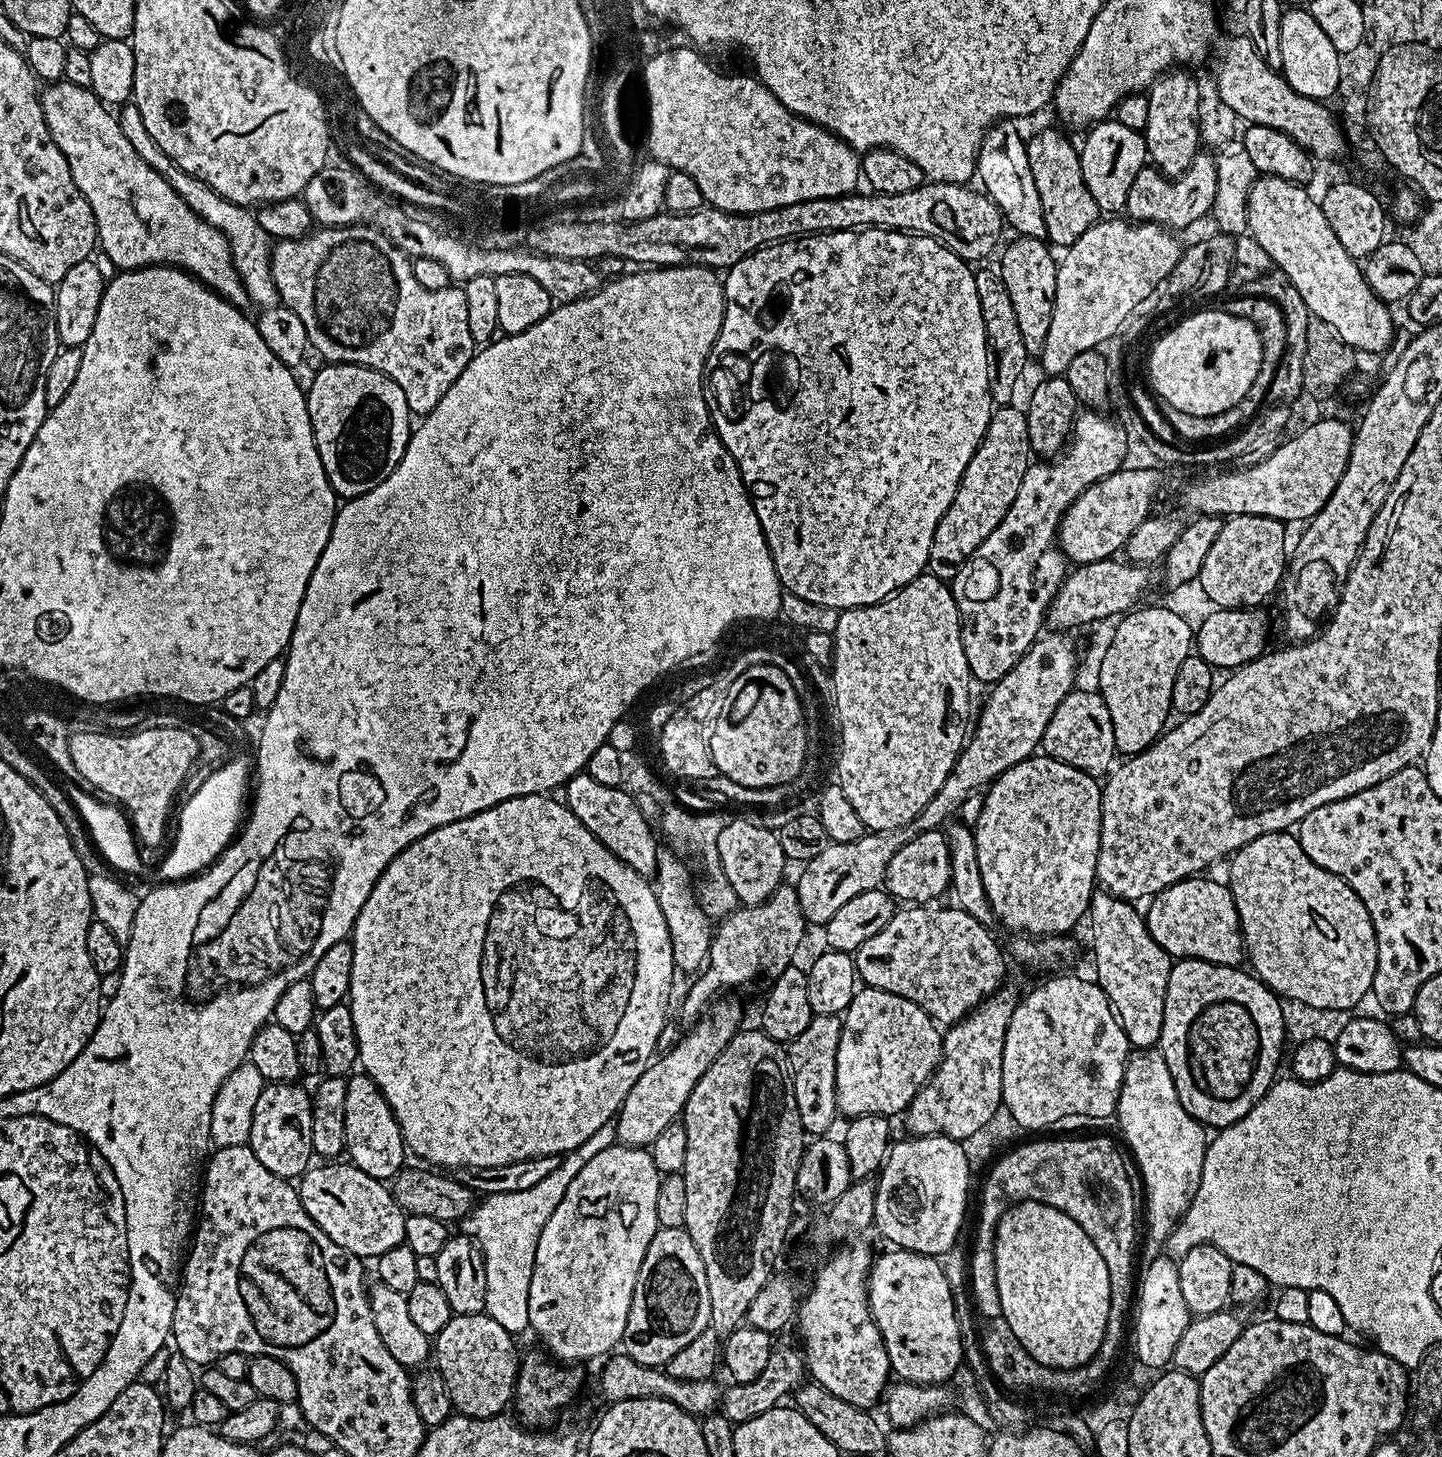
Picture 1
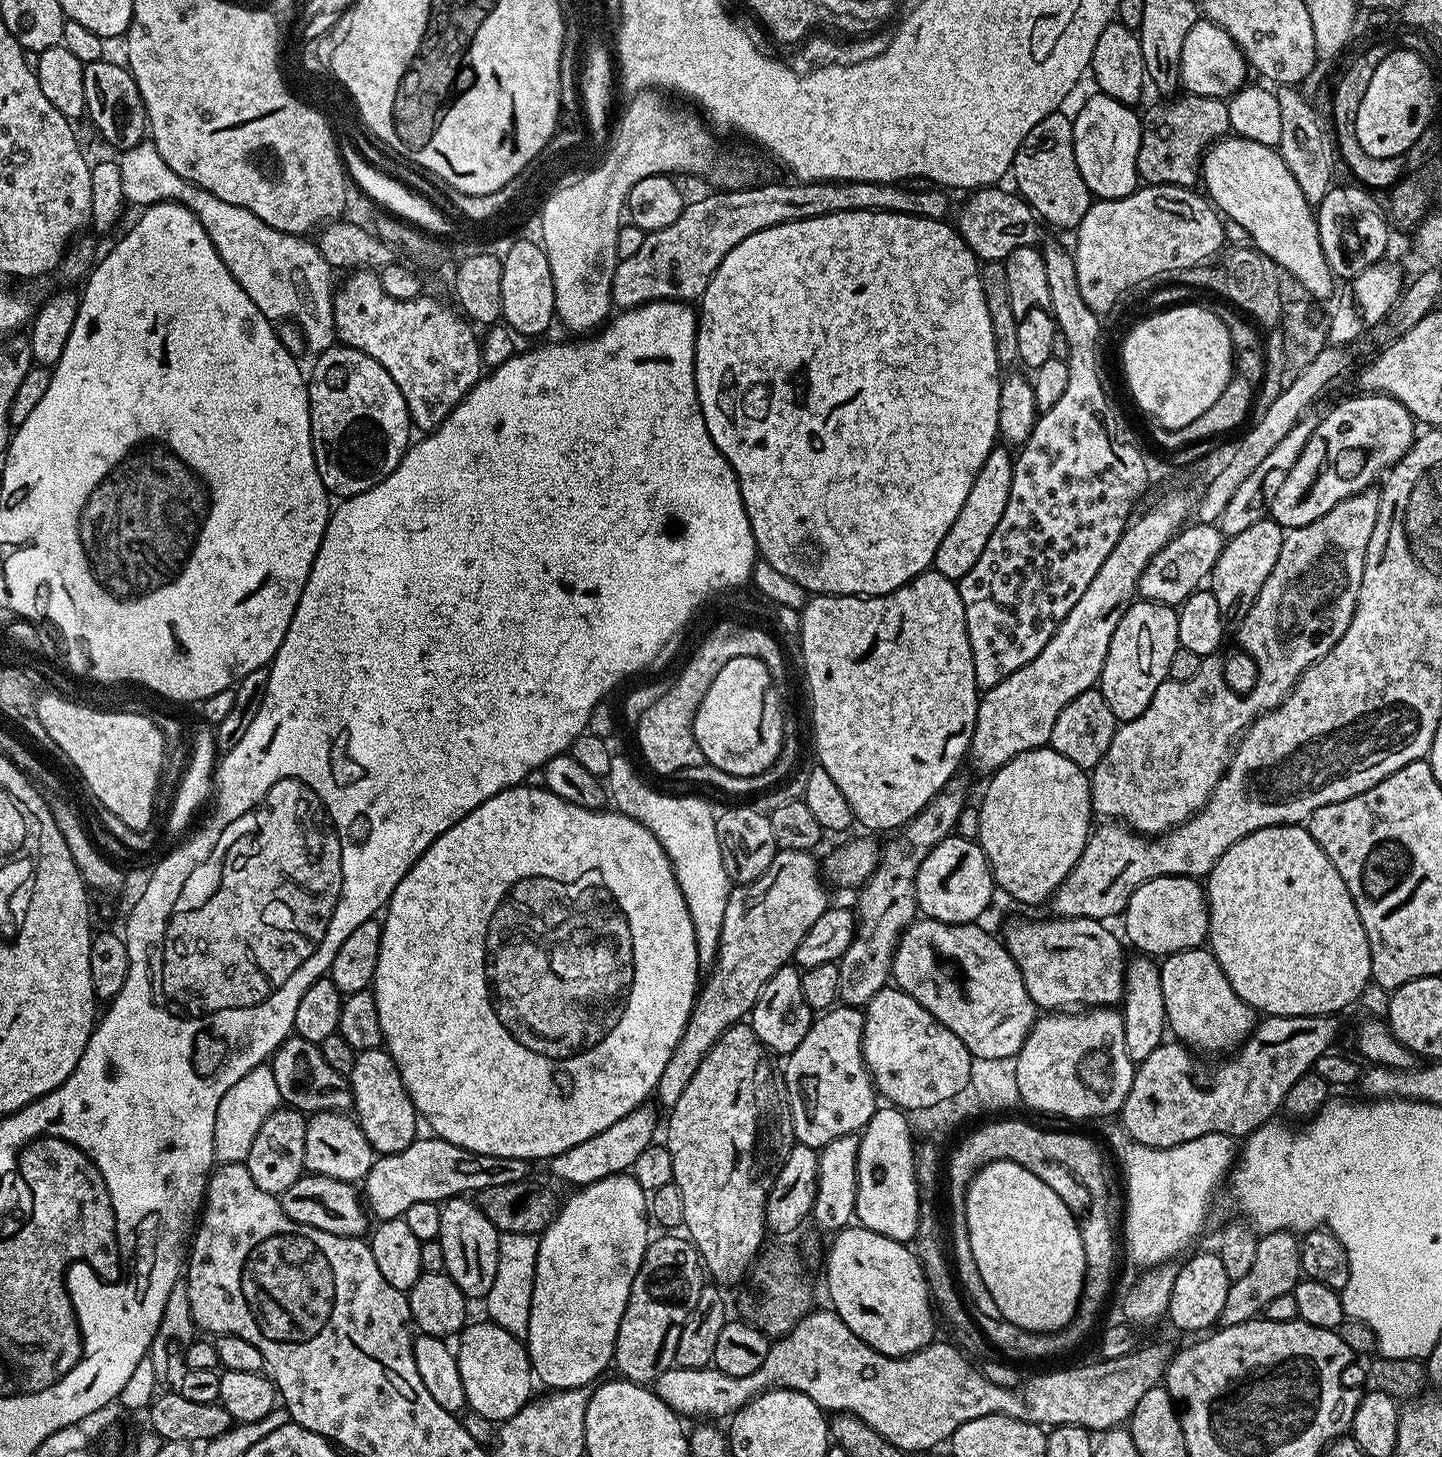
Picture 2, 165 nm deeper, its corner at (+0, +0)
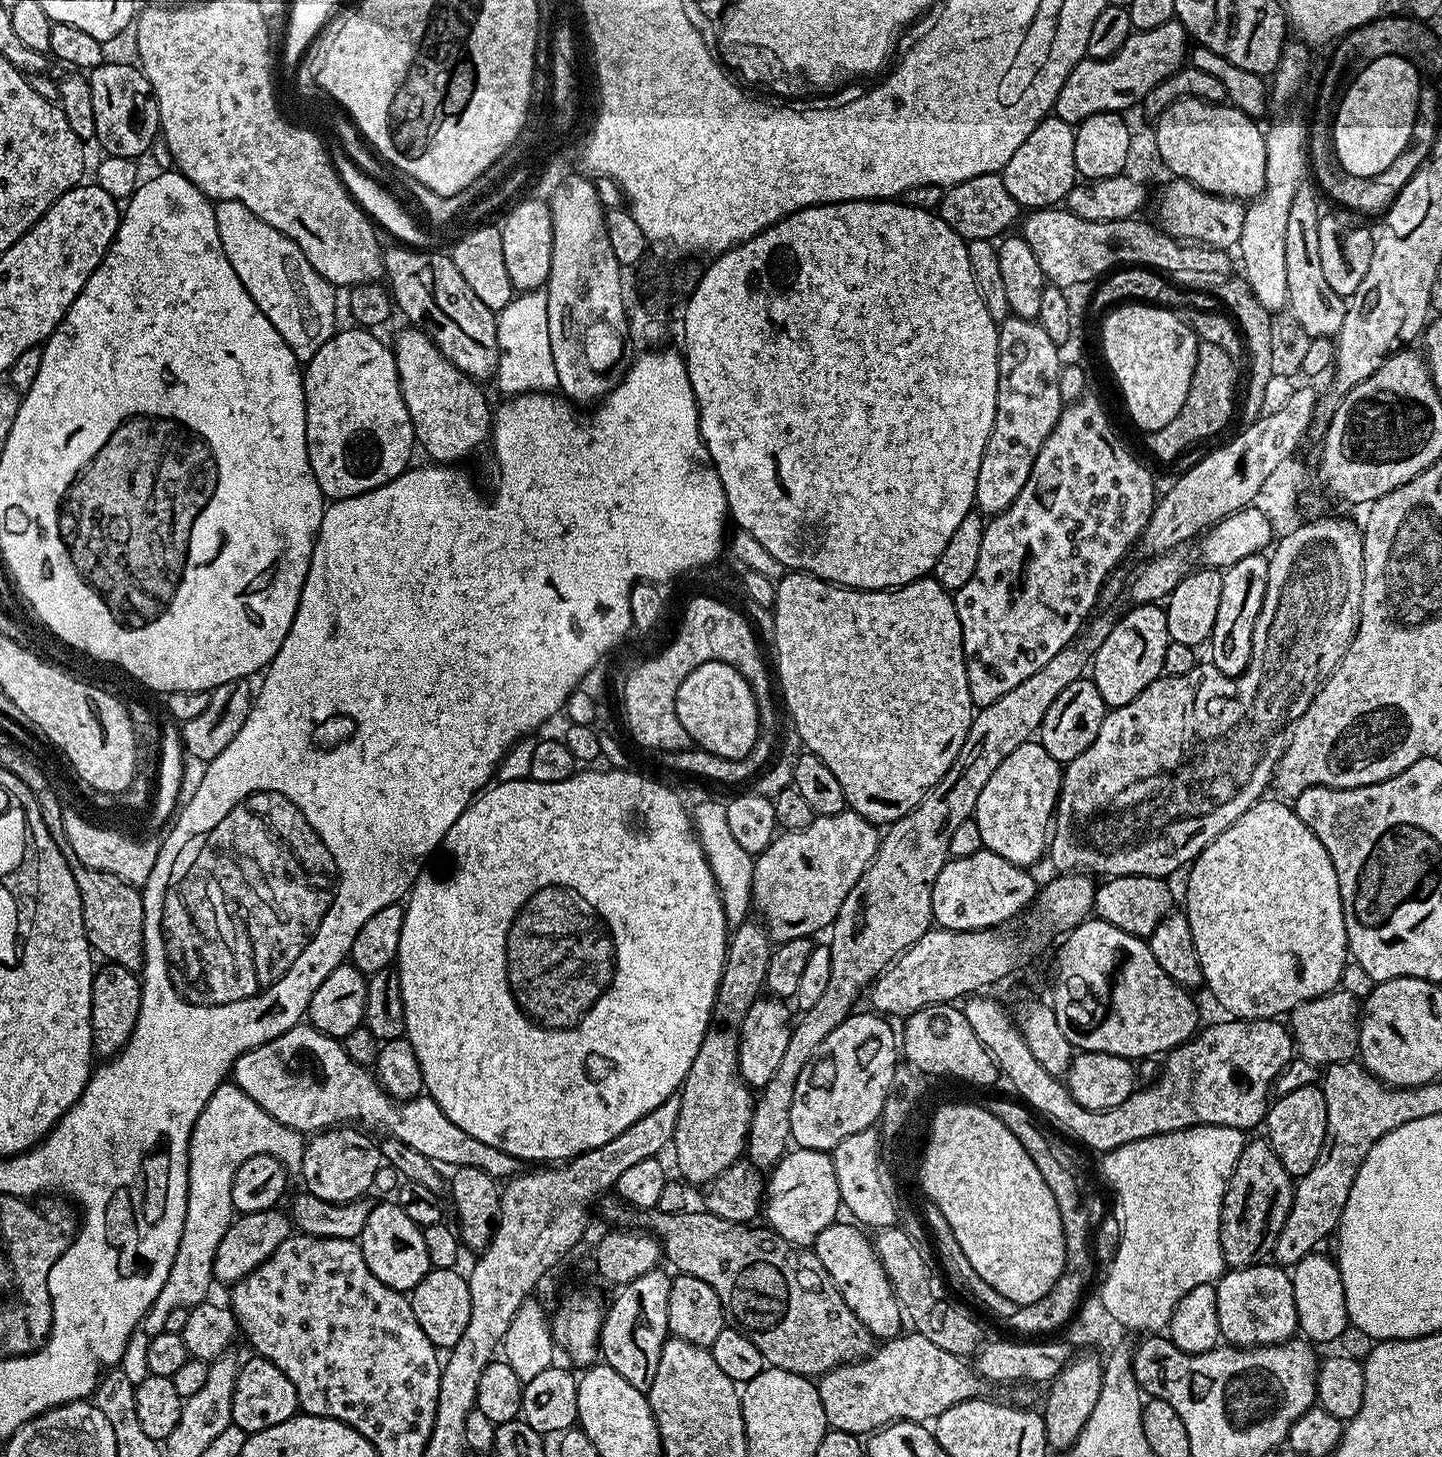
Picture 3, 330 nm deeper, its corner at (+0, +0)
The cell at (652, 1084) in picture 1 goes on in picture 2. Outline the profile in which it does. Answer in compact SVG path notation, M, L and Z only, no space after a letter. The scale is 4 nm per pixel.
M648 1107L634 1109L630 1114L626 1114L626 1118L614 1122L614 1126L602 1130L602 1134L594 1134L594 1138L586 1138L586 1142L578 1142L578 1146L553 1156L547 1161L546 1168L558 1179L572 1184L571 1186L593 1184L607 1176L627 1173L638 1154L642 1154L642 1150L646 1150L646 1146L650 1146L657 1139L658 1118L655 1110Z

